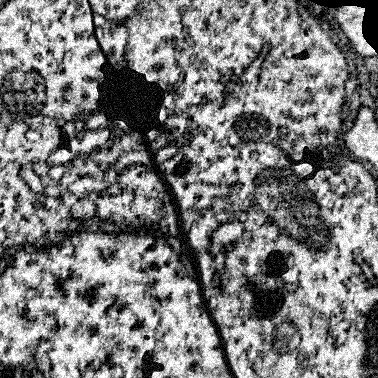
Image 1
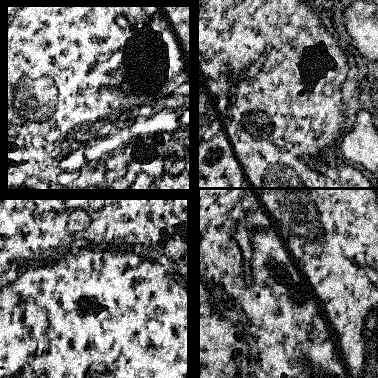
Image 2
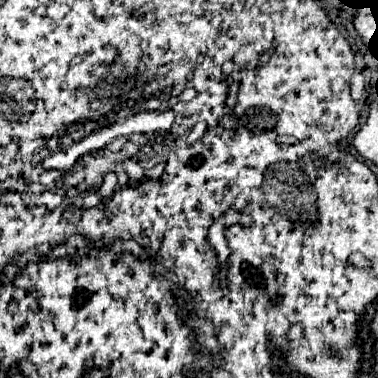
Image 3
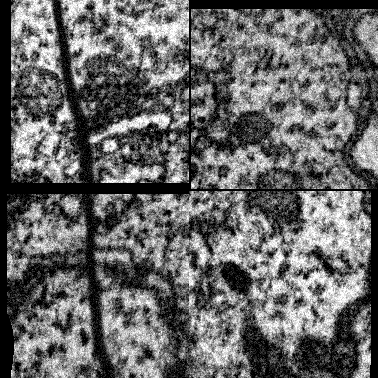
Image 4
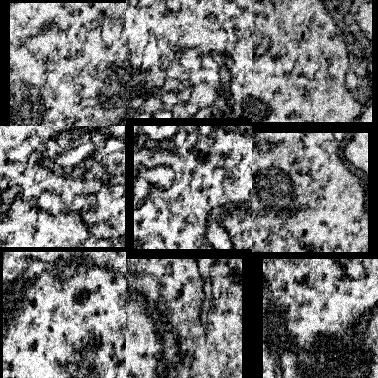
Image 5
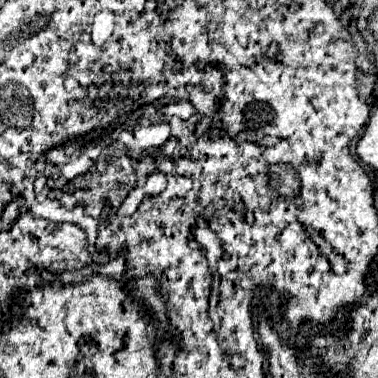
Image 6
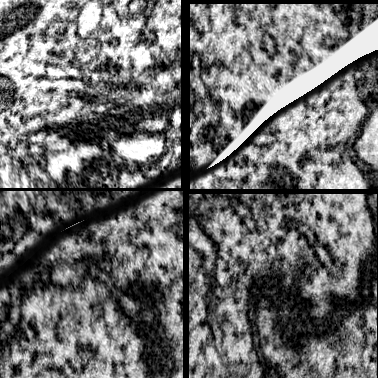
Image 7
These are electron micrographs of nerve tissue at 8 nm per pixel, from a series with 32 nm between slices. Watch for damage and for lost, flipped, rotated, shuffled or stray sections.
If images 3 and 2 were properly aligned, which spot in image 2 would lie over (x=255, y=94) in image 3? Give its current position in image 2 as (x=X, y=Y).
(x=251, y=97)

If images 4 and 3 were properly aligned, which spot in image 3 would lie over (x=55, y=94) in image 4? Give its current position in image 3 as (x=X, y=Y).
(x=29, y=103)

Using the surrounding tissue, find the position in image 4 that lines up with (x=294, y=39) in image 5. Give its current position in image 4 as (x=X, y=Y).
(x=295, y=53)

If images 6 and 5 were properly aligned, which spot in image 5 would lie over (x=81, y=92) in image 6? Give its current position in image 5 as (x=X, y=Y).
(x=90, y=95)

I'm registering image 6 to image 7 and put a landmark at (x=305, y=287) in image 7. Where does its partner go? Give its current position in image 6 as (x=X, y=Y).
(x=305, y=280)

